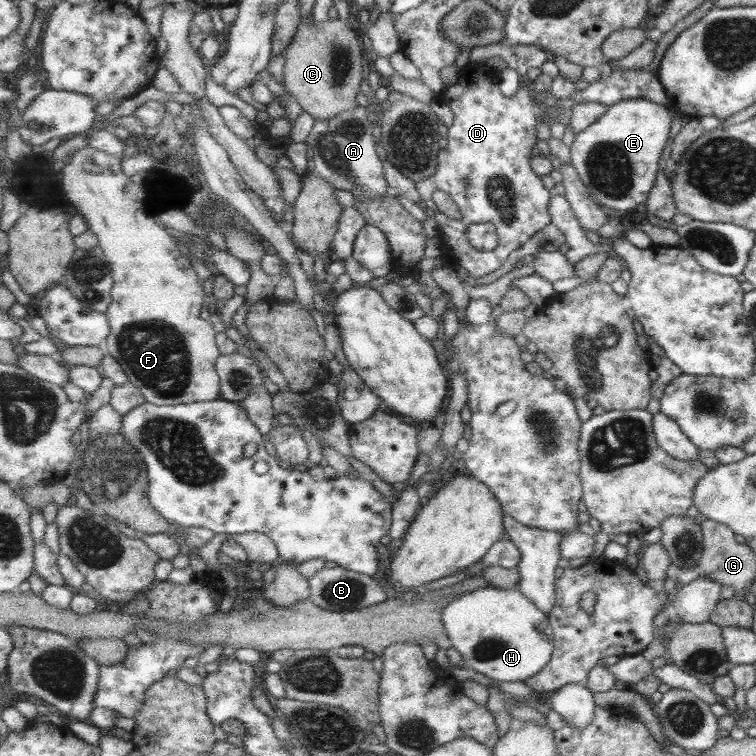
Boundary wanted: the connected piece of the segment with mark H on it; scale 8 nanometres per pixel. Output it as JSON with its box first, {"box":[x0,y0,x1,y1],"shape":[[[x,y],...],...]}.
{"box":[442,585,555,682],"shape":[[[490,585],[465,593],[447,605],[442,619],[452,646],[462,655],[466,666],[489,678],[526,682],[553,659],[555,645],[550,617],[518,588]]]}

